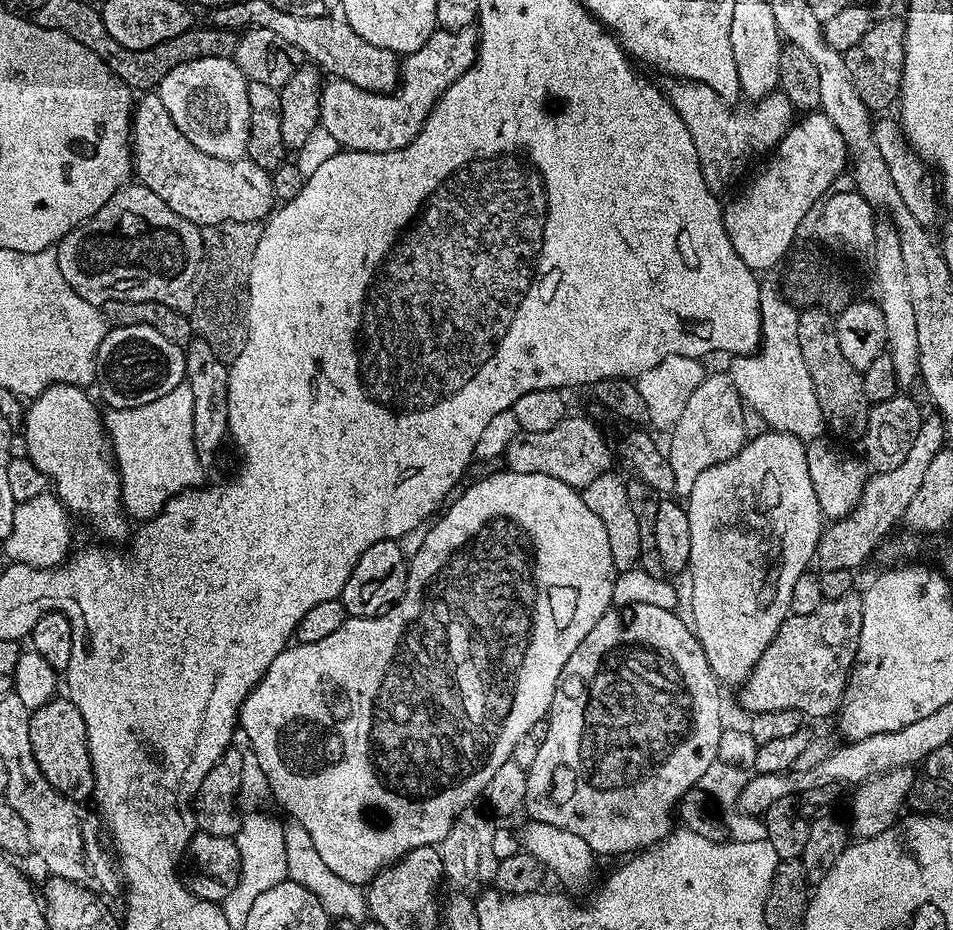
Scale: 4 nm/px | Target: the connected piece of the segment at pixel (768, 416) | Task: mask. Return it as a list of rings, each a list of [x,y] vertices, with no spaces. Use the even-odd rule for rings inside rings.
[[[763,279],[759,288],[759,312],[761,329],[761,347],[753,353],[735,356],[728,366],[728,373],[734,380],[743,401],[758,412],[759,416],[767,423],[769,429],[778,432],[794,434],[805,442],[821,437],[826,430],[821,403],[818,402],[817,391],[814,390],[813,379],[806,367],[802,355],[802,348],[798,339],[799,309],[789,303],[784,297],[779,281]]]

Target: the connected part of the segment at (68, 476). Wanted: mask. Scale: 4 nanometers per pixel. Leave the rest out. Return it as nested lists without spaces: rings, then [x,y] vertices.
[[[55,384],[46,389],[41,396],[35,397],[29,403],[32,404],[29,408],[27,405],[26,415],[22,420],[24,444],[28,447],[26,456],[43,476],[50,478],[55,496],[60,499],[69,513],[76,515],[77,512],[80,516],[100,520],[100,532],[108,539],[105,541],[116,542],[116,539],[124,532],[125,520],[120,499],[120,471],[116,468],[102,412],[96,409],[95,402],[84,392],[87,391],[78,384]]]

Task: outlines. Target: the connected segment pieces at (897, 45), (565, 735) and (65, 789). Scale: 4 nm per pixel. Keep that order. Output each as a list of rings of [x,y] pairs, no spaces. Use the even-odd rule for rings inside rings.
[[[901,18],[876,20],[870,26],[870,30],[866,30],[861,40],[844,53],[846,70],[850,70],[850,82],[854,82],[854,90],[858,90],[858,98],[862,98],[862,102],[873,114],[884,112],[891,104],[893,107],[899,101],[902,66],[906,58],[904,25],[905,21]]]
[[[636,604],[609,610],[597,622],[594,630],[586,634],[578,650],[570,654],[570,662],[566,662],[562,670],[551,709],[546,717],[550,724],[550,731],[546,734],[546,742],[542,743],[534,766],[528,769],[526,812],[529,813],[527,815],[533,820],[553,824],[562,830],[570,830],[570,834],[578,834],[578,838],[583,838],[593,852],[601,857],[639,854],[659,844],[674,827],[672,816],[674,820],[674,813],[680,800],[692,788],[699,785],[702,774],[705,774],[710,764],[718,759],[719,738],[722,731],[722,723],[720,724],[722,685],[717,680],[695,631],[687,623],[684,625],[678,617],[676,612],[662,610],[662,606]]]
[[[53,698],[30,715],[30,746],[38,762],[38,770],[66,798],[77,802],[93,799],[96,783],[86,738],[86,722],[76,703],[70,698]]]

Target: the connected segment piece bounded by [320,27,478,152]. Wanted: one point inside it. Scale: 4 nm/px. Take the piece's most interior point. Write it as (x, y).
(361, 121)

